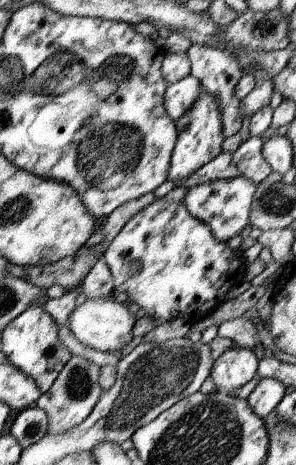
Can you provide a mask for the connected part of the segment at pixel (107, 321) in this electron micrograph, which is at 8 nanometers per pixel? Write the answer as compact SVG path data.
M114 297L98 298L85 300L84 304L76 306L76 310L68 318L68 324L80 344L92 350L111 353L120 351L132 341L132 330L138 317L130 313L127 303L116 302Z

